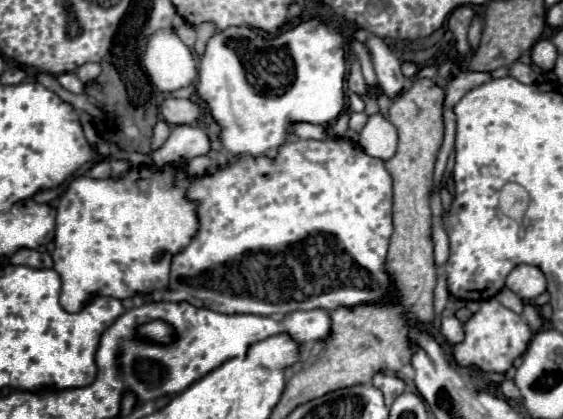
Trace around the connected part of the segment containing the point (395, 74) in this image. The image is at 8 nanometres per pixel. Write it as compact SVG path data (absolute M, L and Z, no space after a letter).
M372 34L366 40L366 48L370 52L382 92L394 100L402 92L402 88L406 86L406 78L400 72L400 60L396 58L392 46L380 36Z

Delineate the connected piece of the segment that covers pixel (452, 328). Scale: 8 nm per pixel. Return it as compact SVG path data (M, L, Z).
M446 308L442 314L442 336L450 342L456 344L464 338L462 334L462 322L454 316L454 308Z

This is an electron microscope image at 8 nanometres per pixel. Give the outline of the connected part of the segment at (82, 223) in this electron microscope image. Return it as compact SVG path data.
M172 164L170 168L136 166L122 178L94 180L88 176L78 176L74 182L70 182L58 204L54 230L56 248L52 254L54 270L62 278L62 308L74 314L80 312L94 296L124 300L136 294L166 290L172 258L198 234L198 202L186 196L188 188L190 176L178 164Z

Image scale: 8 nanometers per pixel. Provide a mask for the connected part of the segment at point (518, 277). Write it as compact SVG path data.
M518 264L506 278L506 286L524 302L532 302L546 290L546 276L532 264Z

